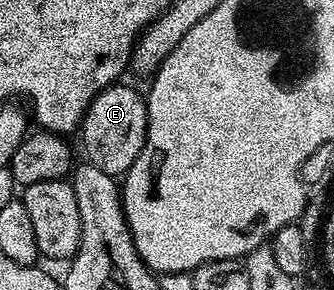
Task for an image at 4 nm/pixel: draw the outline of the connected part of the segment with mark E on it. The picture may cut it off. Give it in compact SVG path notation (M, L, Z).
M115 84L100 91L86 109L80 127L85 161L100 168L100 172L115 176L125 175L132 168L136 156L140 156L140 148L144 148L148 128L145 97L141 93L137 94L132 87L122 85Z

